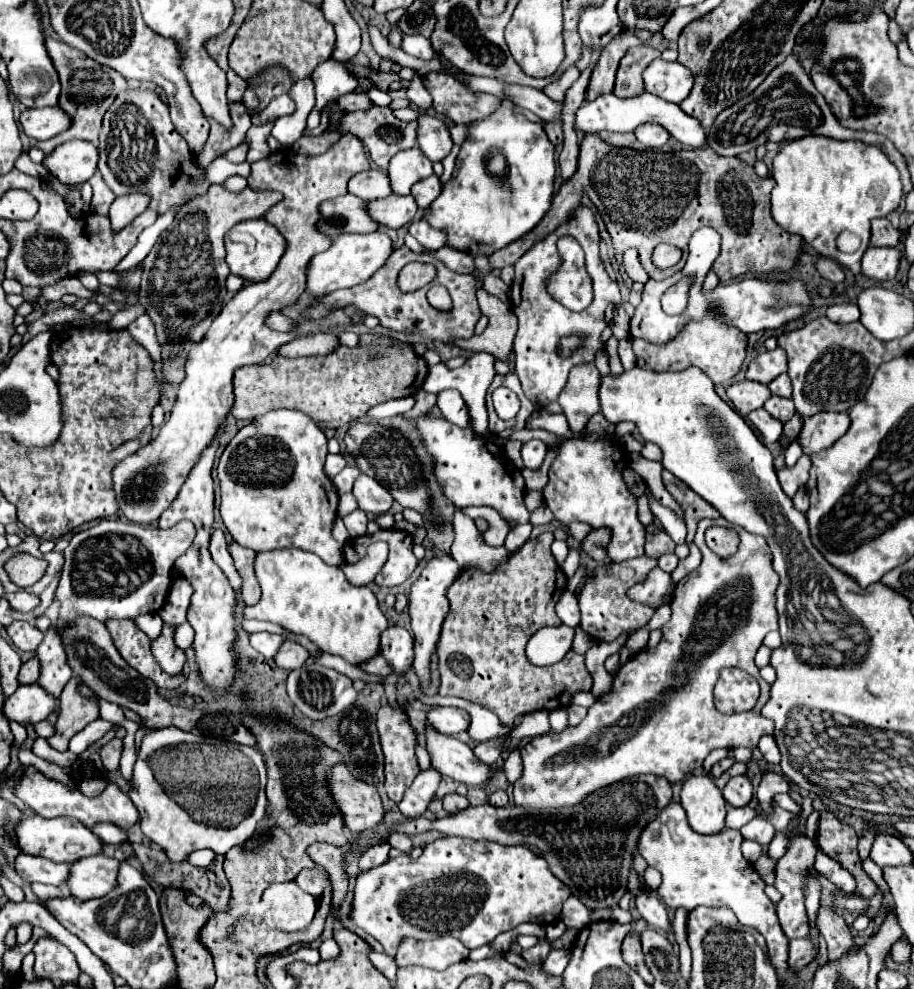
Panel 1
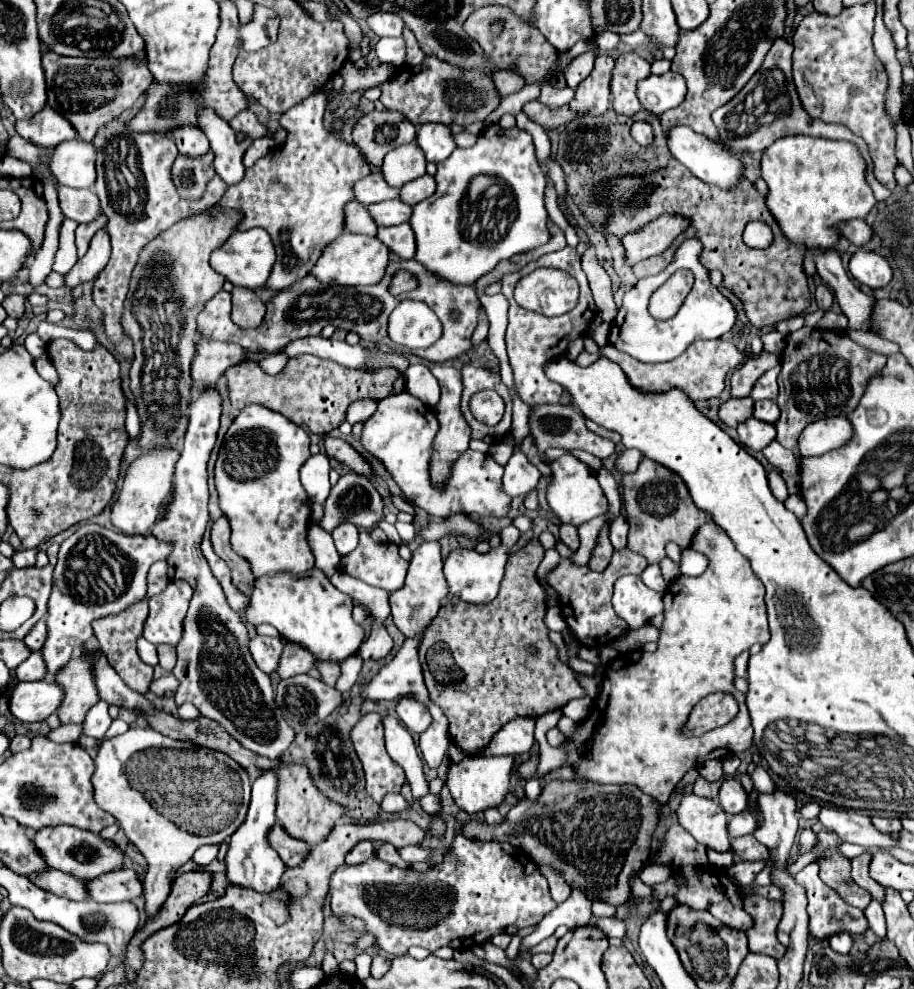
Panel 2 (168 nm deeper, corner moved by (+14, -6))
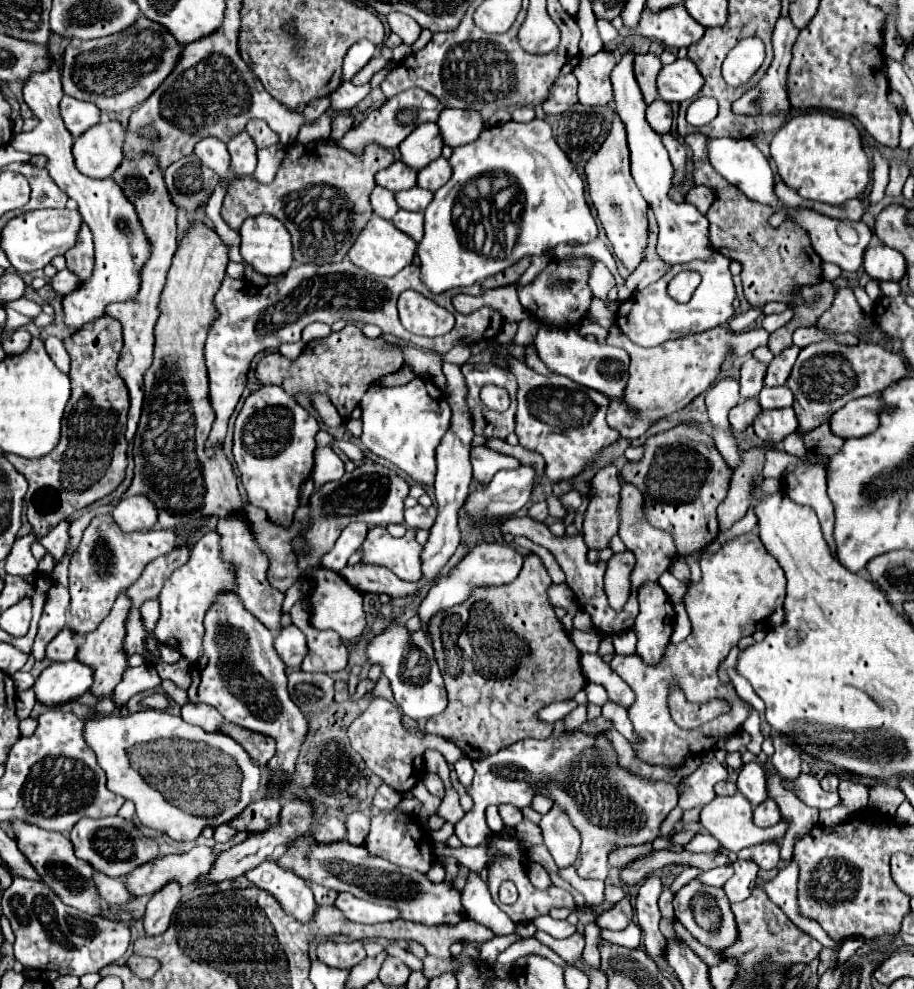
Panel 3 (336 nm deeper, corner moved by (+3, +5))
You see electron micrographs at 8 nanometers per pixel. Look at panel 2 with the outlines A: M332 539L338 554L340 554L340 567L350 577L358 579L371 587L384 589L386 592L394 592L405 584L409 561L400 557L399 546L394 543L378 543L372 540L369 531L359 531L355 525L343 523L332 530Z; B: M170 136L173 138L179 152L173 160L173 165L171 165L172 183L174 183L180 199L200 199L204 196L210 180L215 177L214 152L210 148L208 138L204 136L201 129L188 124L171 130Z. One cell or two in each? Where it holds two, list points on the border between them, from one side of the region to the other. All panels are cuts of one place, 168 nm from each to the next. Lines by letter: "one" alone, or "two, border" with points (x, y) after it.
A: two, border (360, 531), (358, 533), (357, 545), (341, 556)
B: two, border (210, 150), (197, 156), (178, 155)

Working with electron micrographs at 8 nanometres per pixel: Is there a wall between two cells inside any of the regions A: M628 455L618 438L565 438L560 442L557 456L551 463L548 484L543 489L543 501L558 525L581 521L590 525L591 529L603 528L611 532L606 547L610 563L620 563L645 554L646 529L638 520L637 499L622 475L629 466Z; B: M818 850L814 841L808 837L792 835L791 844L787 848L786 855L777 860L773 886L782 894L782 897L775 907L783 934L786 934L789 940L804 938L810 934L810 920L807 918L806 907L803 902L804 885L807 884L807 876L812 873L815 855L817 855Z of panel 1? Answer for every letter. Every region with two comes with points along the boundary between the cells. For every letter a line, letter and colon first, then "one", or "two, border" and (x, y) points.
A: one
B: one

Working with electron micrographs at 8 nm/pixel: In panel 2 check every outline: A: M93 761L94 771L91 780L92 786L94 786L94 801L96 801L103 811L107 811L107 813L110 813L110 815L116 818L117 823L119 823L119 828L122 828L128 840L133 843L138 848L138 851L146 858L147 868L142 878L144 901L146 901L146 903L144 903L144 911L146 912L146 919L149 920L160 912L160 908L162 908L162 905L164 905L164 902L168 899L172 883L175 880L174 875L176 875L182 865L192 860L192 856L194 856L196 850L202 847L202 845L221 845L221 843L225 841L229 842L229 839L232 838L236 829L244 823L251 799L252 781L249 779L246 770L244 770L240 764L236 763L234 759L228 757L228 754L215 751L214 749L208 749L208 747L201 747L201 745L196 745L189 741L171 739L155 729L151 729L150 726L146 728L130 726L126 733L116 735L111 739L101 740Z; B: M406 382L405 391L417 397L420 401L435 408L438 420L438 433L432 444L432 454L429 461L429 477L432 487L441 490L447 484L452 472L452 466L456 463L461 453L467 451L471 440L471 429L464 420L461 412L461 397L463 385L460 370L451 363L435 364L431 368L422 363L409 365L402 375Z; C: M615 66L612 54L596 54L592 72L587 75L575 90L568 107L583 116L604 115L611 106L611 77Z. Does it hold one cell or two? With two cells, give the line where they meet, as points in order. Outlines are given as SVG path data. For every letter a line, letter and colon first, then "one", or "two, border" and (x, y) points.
A: one
B: two, border (431, 368), (431, 374), (436, 379), (440, 389), (435, 407)
C: one

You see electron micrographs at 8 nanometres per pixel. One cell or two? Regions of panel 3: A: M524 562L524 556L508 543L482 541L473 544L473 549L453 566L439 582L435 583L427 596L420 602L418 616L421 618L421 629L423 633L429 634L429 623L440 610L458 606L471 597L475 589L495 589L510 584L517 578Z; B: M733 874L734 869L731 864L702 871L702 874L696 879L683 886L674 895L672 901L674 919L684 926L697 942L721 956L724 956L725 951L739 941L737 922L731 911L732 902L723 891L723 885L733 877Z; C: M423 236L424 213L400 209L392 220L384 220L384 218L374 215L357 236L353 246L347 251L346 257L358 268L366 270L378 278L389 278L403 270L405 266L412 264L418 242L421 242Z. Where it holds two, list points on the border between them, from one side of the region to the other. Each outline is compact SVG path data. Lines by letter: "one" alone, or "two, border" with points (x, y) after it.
A: one
B: two, border (696, 880), (708, 885), (722, 887)
C: two, border (392, 220), (392, 223), (398, 229), (417, 243)

